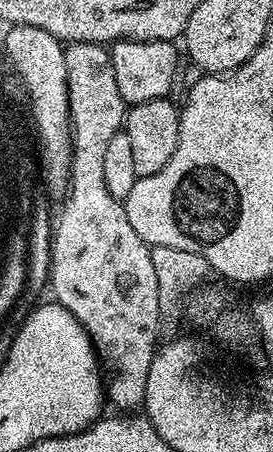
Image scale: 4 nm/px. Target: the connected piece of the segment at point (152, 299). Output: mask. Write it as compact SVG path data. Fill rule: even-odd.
M70 44L65 48L65 61L67 62L67 94L69 95L69 127L73 138L73 157L69 167L69 187L63 197L65 205L61 208L61 217L59 215L55 220L55 227L52 229L52 248L50 250L50 268L49 280L51 281L51 292L55 295L56 303L62 304L65 309L75 317L81 325L87 330L87 334L93 340L93 349L97 351L99 367L103 373L103 391L107 397L108 403L114 404L117 410L137 410L144 405L145 391L147 390L147 370L153 361L153 354L159 347L157 341L157 331L161 328L163 317L161 307L159 306L159 278L155 278L155 262L151 262L152 247L146 244L139 234L131 227L131 222L127 218L127 210L124 203L116 200L111 192L107 190L107 181L103 178L103 161L107 151L107 142L117 132L122 131L125 123L125 114L127 105L125 99L119 94L119 85L115 82L115 66L110 49L104 44Z

